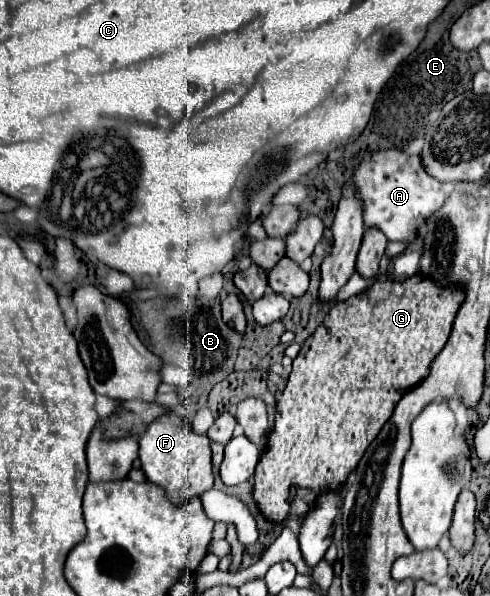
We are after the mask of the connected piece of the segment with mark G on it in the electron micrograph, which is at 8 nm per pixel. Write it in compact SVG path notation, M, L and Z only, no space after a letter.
M419 274L403 282L375 282L363 294L337 302L319 328L305 340L299 356L293 360L287 386L275 398L275 422L267 434L267 446L263 448L261 460L255 468L253 500L263 518L275 524L289 520L291 514L303 518L309 512L303 518L299 534L301 554L309 568L315 568L323 560L325 550L331 544L331 524L339 502L337 490L343 488L347 476L357 468L367 446L391 418L393 408L403 394L429 376L429 364L443 350L461 302L461 290L441 288Z

